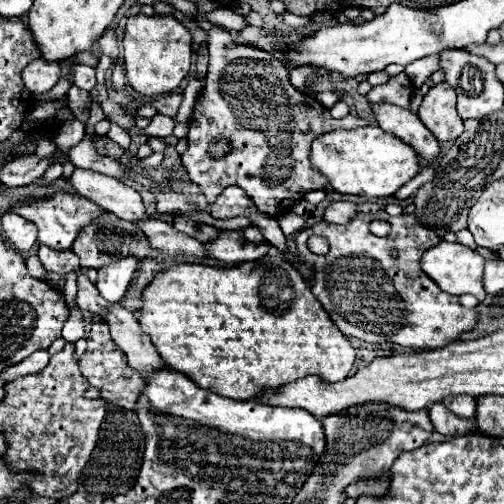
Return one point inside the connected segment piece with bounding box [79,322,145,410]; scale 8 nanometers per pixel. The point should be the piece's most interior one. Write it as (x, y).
(103, 364)

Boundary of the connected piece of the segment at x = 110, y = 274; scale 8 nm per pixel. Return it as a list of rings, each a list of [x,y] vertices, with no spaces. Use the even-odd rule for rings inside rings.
[[[131,254],[121,262],[99,268],[95,286],[105,300],[119,302],[125,296],[125,290],[131,284],[135,270],[137,270],[137,258]]]

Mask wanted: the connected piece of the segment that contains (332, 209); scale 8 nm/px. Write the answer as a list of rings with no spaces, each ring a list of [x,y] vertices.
[[[331,202],[325,208],[323,220],[333,224],[347,224],[355,214],[359,214],[359,206],[355,202]]]

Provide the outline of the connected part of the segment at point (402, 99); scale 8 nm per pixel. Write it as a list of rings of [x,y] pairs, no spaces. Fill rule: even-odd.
[[[401,72],[397,76],[391,76],[387,84],[371,88],[371,92],[367,94],[367,100],[371,104],[389,102],[389,104],[395,104],[395,106],[401,106],[401,108],[409,108],[411,92],[413,92],[413,84],[411,84],[409,76]]]

